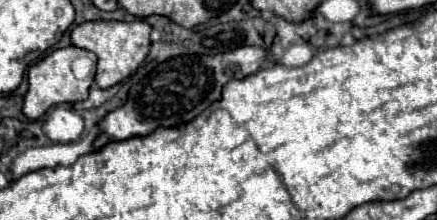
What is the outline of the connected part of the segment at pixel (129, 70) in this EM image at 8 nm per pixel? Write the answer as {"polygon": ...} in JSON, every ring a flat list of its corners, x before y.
{"polygon":[[99,20,99,22,87,22,75,26,71,30,71,44,75,44,77,48,85,48,97,56,95,82,99,88,111,88,117,82,131,76,145,60,151,46,149,34,151,34,151,26,145,20,133,20,133,22]]}

